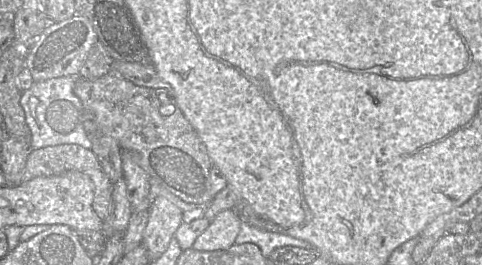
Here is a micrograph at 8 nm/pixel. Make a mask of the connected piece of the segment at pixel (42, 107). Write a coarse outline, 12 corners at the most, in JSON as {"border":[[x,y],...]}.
{"border":[[76,77],[34,82],[20,104],[33,150],[92,149]]}

